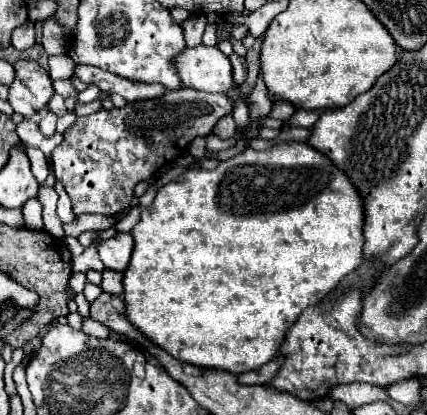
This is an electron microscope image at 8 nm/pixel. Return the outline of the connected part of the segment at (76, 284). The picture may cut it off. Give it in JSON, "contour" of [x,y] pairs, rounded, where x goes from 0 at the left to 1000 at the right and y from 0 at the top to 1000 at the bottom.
{"contour":[[[190,655],[171,658],[162,677],[164,701],[173,711],[180,711],[183,706],[194,701],[201,680],[204,680],[204,670],[199,658],[190,658]]]}

